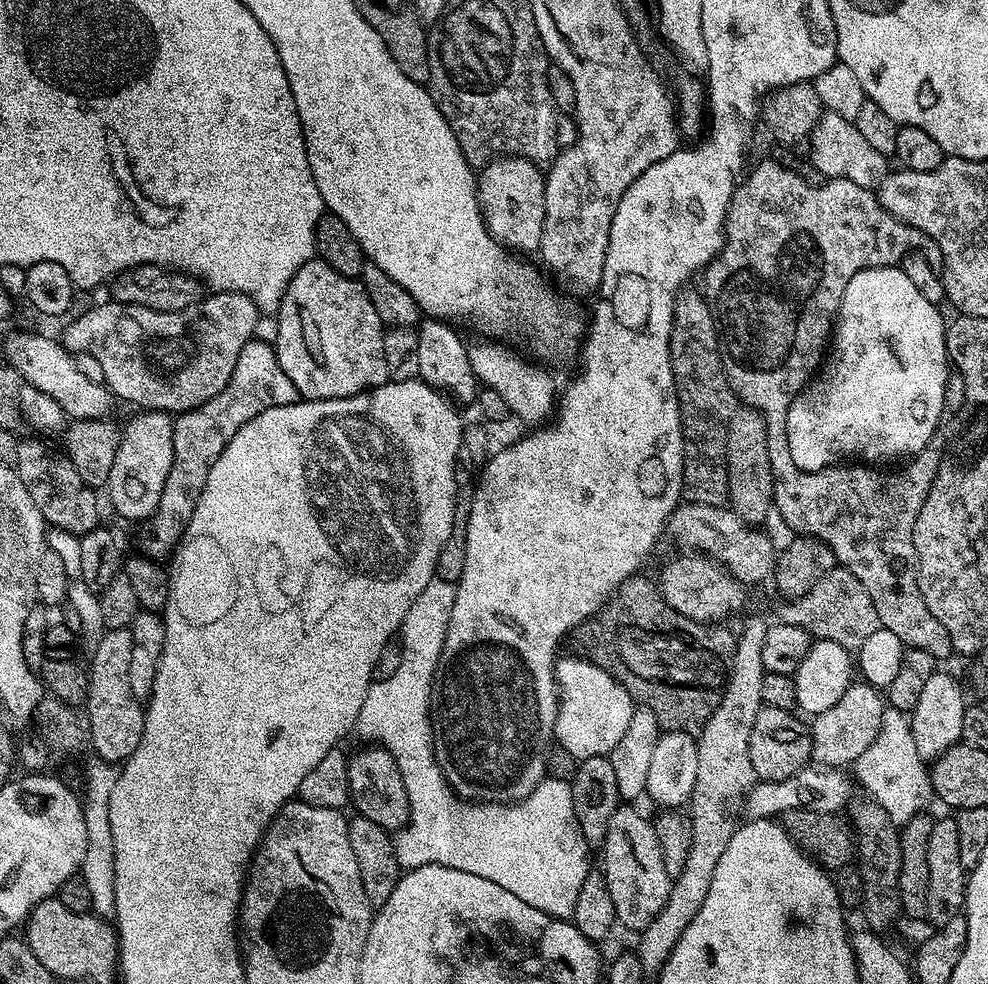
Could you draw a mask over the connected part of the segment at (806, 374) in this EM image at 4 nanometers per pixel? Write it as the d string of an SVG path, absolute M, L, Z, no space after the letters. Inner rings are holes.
M760 160L750 172L751 168L737 183L736 193L728 204L724 219L724 244L719 254L703 269L702 295L716 319L720 357L732 393L741 405L759 412L768 427L766 446L770 452L775 511L780 511L785 526L793 528L793 533L818 538L834 550L837 565L850 570L850 574L866 586L866 594L870 594L870 602L874 602L874 610L878 610L880 627L890 630L890 634L898 634L900 641L909 649L917 648L936 660L944 660L953 655L952 643L950 634L946 634L946 626L930 614L920 593L914 554L914 522L922 510L922 502L926 502L926 494L944 457L942 432L957 425L966 402L966 386L962 378L957 374L949 375L940 415L941 431L933 434L928 446L909 459L908 468L901 472L875 472L872 466L829 466L817 472L807 472L794 466L788 435L781 430L794 398L817 375L825 359L824 347L827 344L829 347L834 321L850 278L863 268L899 265L909 252L921 252L926 262L940 266L944 262L942 250L938 250L938 246L929 236L922 234L922 230L893 218L880 205L879 195L872 188L858 186L858 182L825 179L820 182L824 184L807 184L798 173L783 168L776 160Z

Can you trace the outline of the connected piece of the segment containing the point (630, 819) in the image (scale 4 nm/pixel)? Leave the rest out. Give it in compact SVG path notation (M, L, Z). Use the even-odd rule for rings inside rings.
M636 806L616 808L610 826L606 826L602 851L604 881L610 890L610 899L614 901L617 921L628 928L643 930L656 917L658 910L666 906L674 879L666 870L655 823L647 820Z

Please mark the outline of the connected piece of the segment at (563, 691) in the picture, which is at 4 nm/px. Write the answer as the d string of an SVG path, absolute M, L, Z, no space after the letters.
M561 655L556 661L560 705L552 735L555 743L569 751L579 762L591 756L608 756L612 753L622 734L626 734L626 726L630 726L634 701L631 694L605 668L576 656Z

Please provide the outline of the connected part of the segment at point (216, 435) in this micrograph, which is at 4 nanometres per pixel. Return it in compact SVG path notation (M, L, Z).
M253 338L246 346L242 346L234 374L230 374L230 382L226 382L224 389L202 406L181 412L175 417L172 425L174 462L170 466L170 474L164 483L156 513L146 521L148 533L140 540L144 547L141 548L143 555L160 562L180 543L190 518L194 518L194 506L198 506L198 498L210 474L210 466L218 462L218 454L226 450L230 438L234 438L234 434L238 434L246 422L258 418L258 414L274 406L295 404L299 399L301 397L294 382L290 382L282 366L278 366L275 347L269 341L267 344L264 340Z

